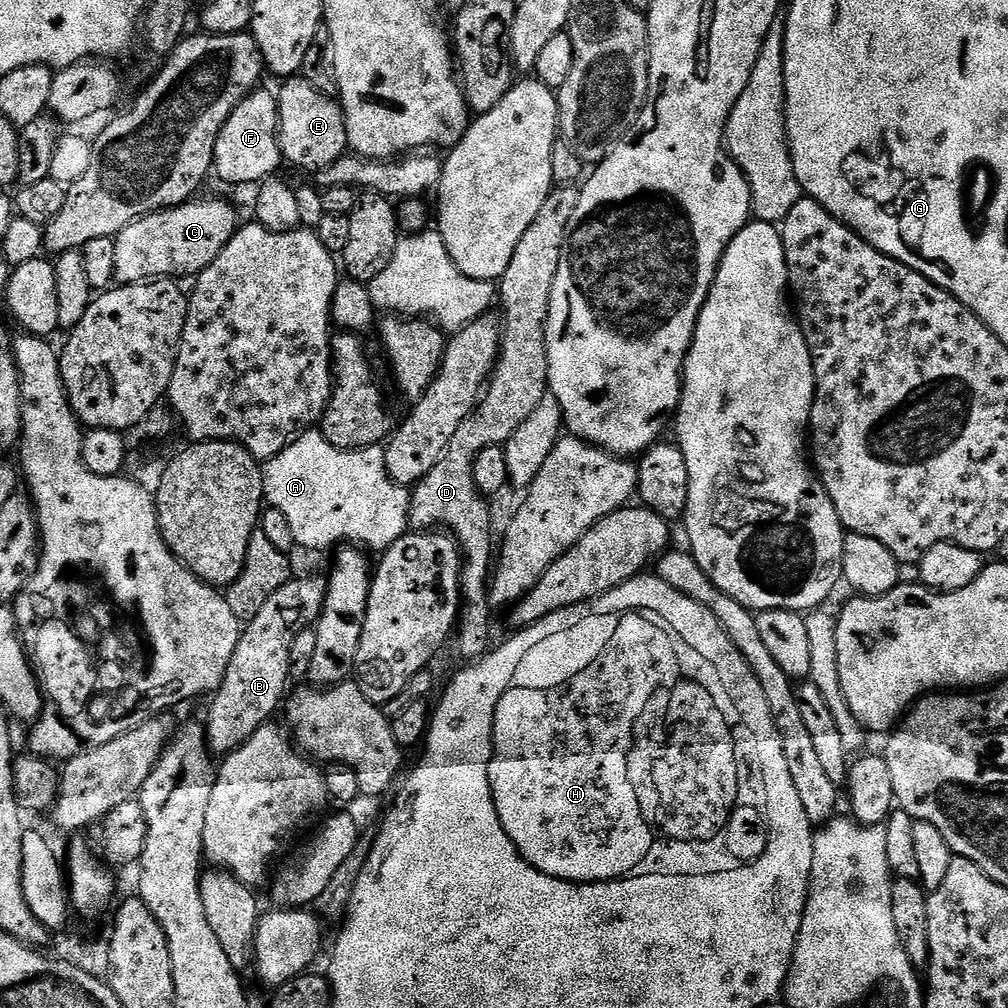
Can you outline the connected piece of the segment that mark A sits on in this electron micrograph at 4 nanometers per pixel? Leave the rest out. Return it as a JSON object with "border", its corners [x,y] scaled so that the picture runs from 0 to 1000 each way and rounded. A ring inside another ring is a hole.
{"border":[[[307,427],[287,444],[261,457],[260,467],[265,503],[277,506],[288,518],[299,545],[317,548],[342,538],[365,546],[373,540],[386,544],[406,527],[408,487],[387,474],[376,440],[344,448],[323,438],[320,429]]]}

